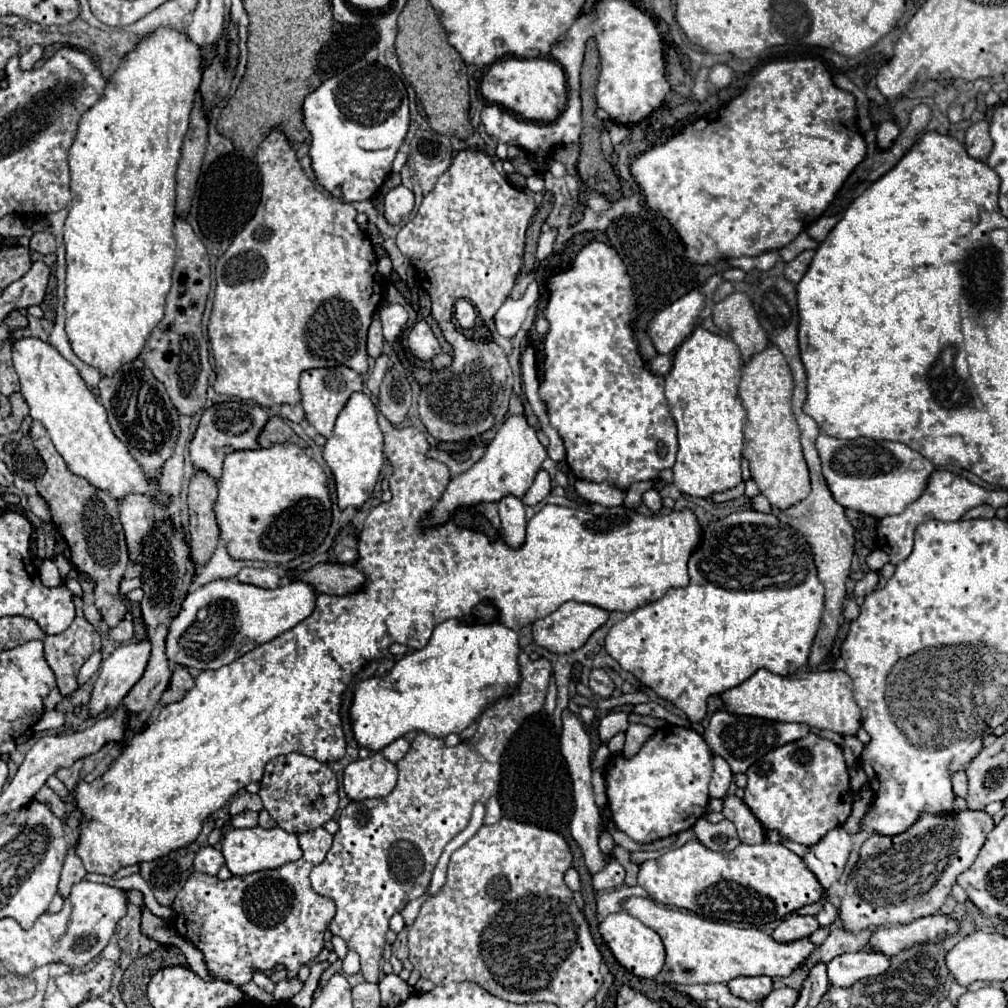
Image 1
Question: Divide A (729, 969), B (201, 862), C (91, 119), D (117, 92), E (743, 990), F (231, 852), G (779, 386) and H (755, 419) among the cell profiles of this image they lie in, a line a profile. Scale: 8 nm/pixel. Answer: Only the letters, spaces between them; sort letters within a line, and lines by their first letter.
A
B
C D
E
F
G H

